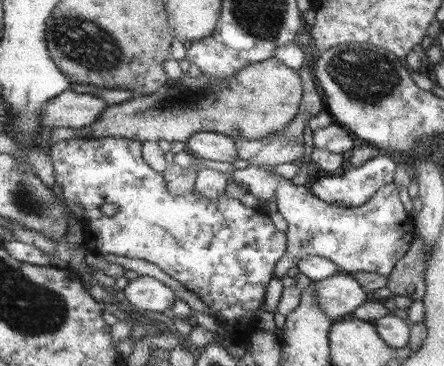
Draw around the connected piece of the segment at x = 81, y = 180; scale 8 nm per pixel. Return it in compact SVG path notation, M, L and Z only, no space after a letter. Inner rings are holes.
M123 137L102 139L69 139L50 148L56 183L62 187L64 198L78 200L85 208L85 245L97 254L142 259L158 265L179 284L184 285L210 306L216 322L230 333L238 344L248 344L257 328L257 319L268 285L275 277L279 260L287 254L286 233L280 232L266 214L244 206L236 198L207 198L197 190L184 196L171 196L166 191L167 174L156 174L142 158L142 142ZM114 203L118 212L111 217L102 214L102 204Z

